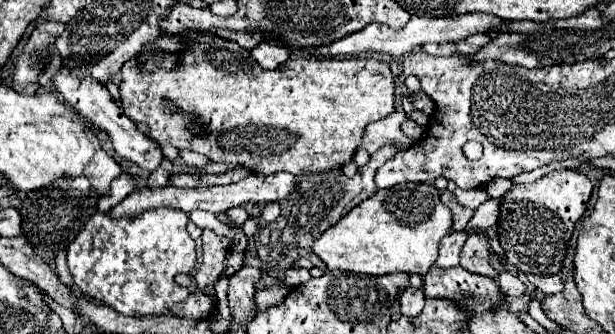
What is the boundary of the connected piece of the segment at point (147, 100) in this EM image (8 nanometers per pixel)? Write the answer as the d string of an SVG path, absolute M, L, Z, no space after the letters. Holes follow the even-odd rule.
M194 31L194 39L194 51L186 51L186 59L182 59L174 71L142 75L134 61L122 67L120 97L124 111L132 121L146 123L150 127L150 139L156 143L190 149L210 157L214 163L236 163L262 175L286 171L300 183L312 173L340 169L350 163L362 143L366 125L394 113L394 77L390 67L382 61L296 57L274 71L264 71L254 63L252 55L246 55L246 51L238 47L238 43L210 39L198 31ZM192 121L206 125L212 135L208 139L192 137L190 131L186 131Z

